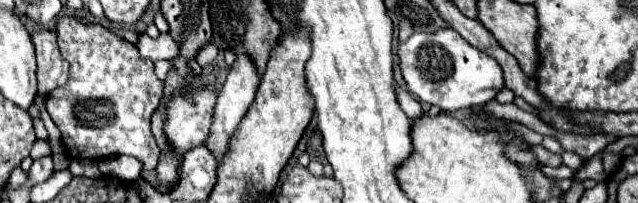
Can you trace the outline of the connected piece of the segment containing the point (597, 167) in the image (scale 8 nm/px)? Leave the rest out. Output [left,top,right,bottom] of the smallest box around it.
[575,155,605,181]

